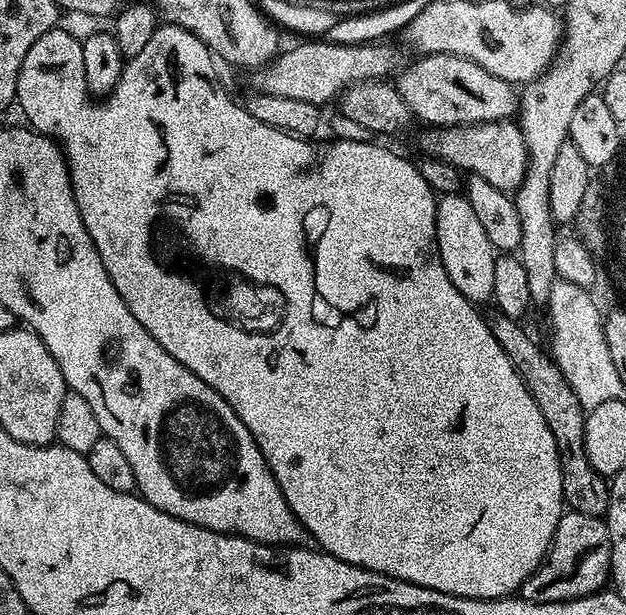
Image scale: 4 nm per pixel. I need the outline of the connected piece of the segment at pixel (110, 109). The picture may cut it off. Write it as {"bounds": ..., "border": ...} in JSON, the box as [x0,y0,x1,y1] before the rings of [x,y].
{"bounds":[16,24,563,598],"border":[[[172,24],[158,25],[157,30],[147,40],[147,48],[139,52],[139,56],[128,59],[125,63],[125,70],[121,74],[119,84],[108,94],[104,100],[97,100],[92,106],[91,95],[87,88],[87,76],[83,72],[83,48],[82,39],[76,38],[73,34],[68,34],[62,28],[48,30],[35,44],[31,44],[27,56],[23,56],[23,64],[19,68],[19,80],[17,81],[16,105],[21,105],[21,110],[25,113],[24,121],[36,133],[47,134],[56,140],[65,151],[65,161],[69,163],[67,176],[73,185],[75,200],[79,204],[79,216],[83,216],[83,224],[103,260],[103,268],[107,268],[107,276],[111,276],[111,284],[123,296],[131,316],[183,364],[203,384],[211,384],[227,404],[243,420],[247,432],[255,440],[259,452],[265,458],[266,464],[271,468],[291,512],[296,516],[298,522],[305,527],[308,537],[314,538],[316,545],[326,554],[333,554],[339,560],[343,560],[352,566],[362,566],[364,570],[370,570],[383,576],[398,578],[404,582],[410,582],[423,588],[431,588],[435,592],[443,592],[451,596],[460,598],[507,598],[516,595],[523,583],[539,569],[541,563],[545,561],[545,556],[549,552],[549,545],[553,543],[555,528],[559,524],[563,513],[563,499],[561,497],[561,469],[559,468],[559,456],[557,455],[557,445],[555,436],[551,436],[551,428],[547,428],[547,420],[543,420],[543,412],[535,404],[535,400],[529,395],[529,390],[525,387],[525,382],[519,376],[519,372],[511,364],[507,352],[499,348],[499,340],[491,336],[491,328],[485,322],[485,314],[482,313],[474,303],[469,302],[451,284],[451,276],[447,276],[447,268],[443,268],[443,260],[437,251],[437,237],[435,236],[435,212],[437,211],[438,195],[434,194],[432,188],[423,180],[420,169],[413,166],[405,158],[400,158],[393,150],[388,150],[385,146],[376,146],[376,141],[370,142],[344,142],[330,140],[331,142],[317,142],[307,138],[296,138],[287,132],[279,132],[275,128],[267,128],[267,124],[259,124],[251,112],[245,110],[240,101],[236,102],[223,87],[217,83],[217,66],[215,56],[191,32]]]}

